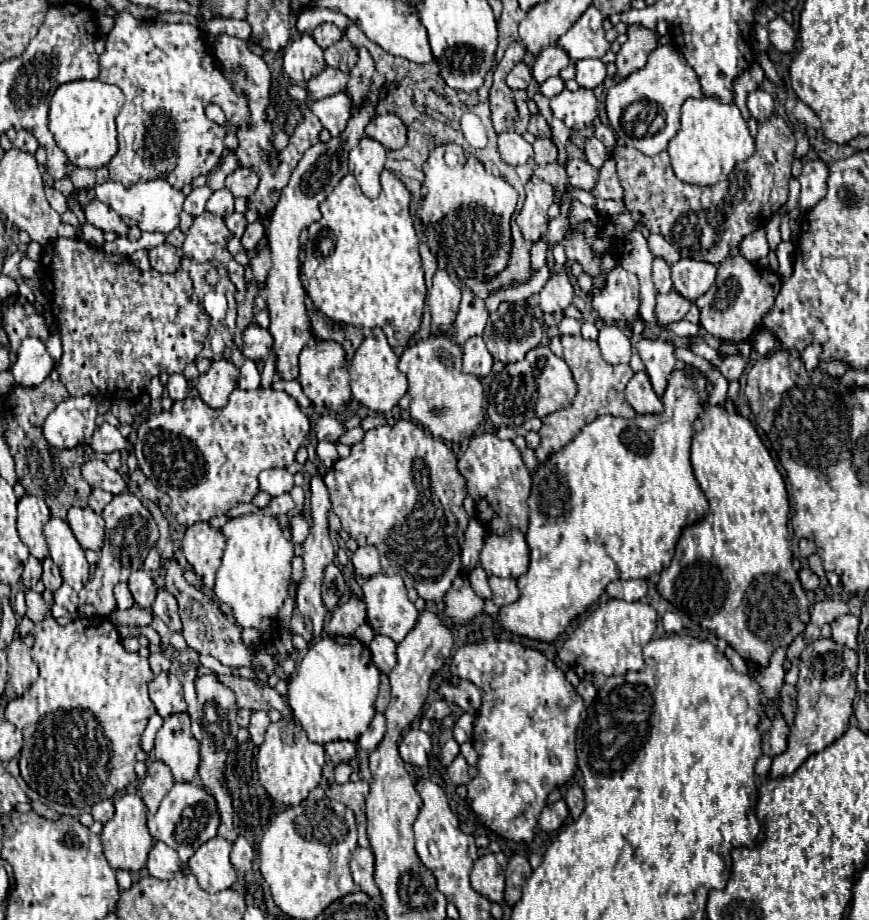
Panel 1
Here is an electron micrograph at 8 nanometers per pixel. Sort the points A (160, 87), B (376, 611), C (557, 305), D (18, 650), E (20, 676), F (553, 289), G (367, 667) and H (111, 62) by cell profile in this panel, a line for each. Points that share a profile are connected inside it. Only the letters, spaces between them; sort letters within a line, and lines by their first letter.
A H
B
C F
D E
G

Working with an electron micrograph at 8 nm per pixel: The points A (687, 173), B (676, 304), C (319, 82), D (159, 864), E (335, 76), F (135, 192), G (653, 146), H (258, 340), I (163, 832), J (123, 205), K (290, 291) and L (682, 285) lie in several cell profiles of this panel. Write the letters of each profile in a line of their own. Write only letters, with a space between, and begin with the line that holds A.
A
B
C E
D
F J
G
H
I
K
L

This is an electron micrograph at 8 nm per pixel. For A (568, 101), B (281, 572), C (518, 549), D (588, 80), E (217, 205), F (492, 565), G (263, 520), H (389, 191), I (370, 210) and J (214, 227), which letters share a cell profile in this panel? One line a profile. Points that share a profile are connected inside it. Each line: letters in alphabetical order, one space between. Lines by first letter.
A
B G
C F
D
E
H I
J

